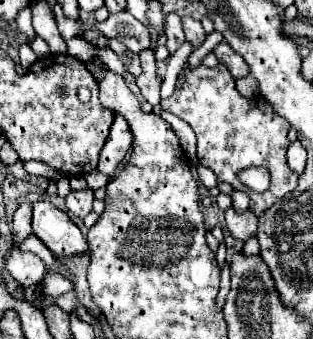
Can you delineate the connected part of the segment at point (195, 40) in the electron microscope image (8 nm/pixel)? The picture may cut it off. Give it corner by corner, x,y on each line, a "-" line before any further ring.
183,18
183,32
187,42
191,42
195,48
201,46
201,42
205,40
205,32
201,28
201,22
195,18

